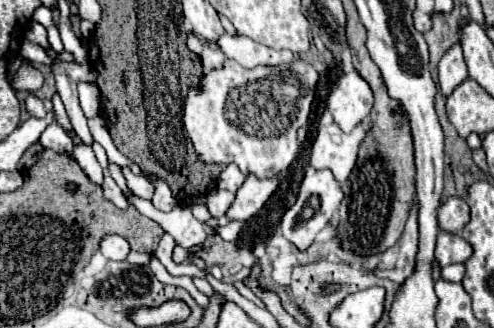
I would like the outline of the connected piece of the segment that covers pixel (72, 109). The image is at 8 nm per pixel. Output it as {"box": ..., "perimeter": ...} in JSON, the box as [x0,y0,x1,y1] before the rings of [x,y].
{"box":[52,61,96,147],"perimeter":[[[56,61],[52,65],[54,69],[54,79],[56,79],[56,91],[62,97],[64,109],[68,113],[68,119],[76,131],[76,135],[80,137],[80,141],[88,147],[92,147],[94,139],[88,131],[86,125],[86,115],[80,109],[78,103],[78,93],[76,93],[76,85],[80,81],[90,81],[96,83],[96,71],[90,65],[78,65],[78,63],[66,63],[63,61]]]}

